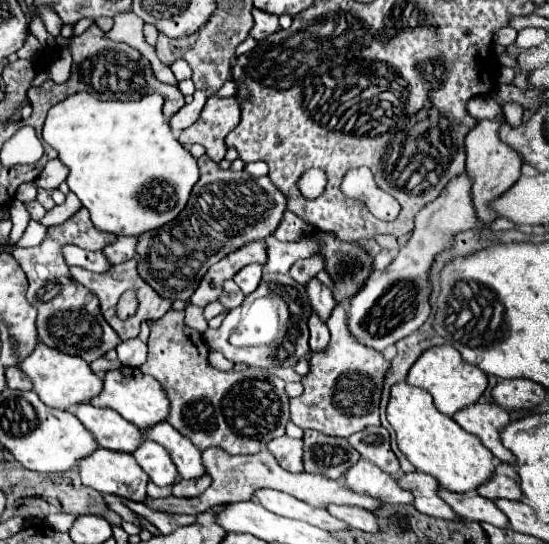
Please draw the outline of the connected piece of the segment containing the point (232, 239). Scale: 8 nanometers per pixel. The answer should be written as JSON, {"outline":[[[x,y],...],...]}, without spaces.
{"outline":[[[208,155],[198,159],[200,179],[192,189],[184,211],[168,225],[138,237],[138,275],[166,299],[190,299],[206,271],[228,253],[250,241],[266,239],[280,225],[286,211],[286,195],[268,177],[252,177],[246,171],[222,171]]]}

